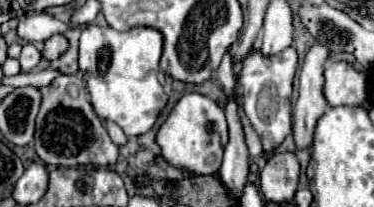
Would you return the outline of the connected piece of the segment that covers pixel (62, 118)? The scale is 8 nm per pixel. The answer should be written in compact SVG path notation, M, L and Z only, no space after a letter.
M60 75L48 87L42 87L42 107L36 117L36 155L44 165L112 165L118 159L118 147L108 137L102 119L94 113L86 95L86 85L76 75Z

